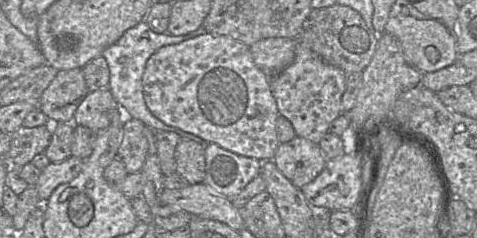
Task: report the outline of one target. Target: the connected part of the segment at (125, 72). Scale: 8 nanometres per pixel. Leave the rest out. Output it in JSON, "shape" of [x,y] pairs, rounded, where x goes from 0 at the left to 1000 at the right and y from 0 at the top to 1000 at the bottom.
{"shape":[[[296,88],[285,109],[268,122],[239,185],[231,189],[214,218],[212,235],[224,256],[231,294],[226,374],[233,382],[264,492],[291,500],[321,546],[363,555],[386,584],[405,588],[423,609],[434,605],[434,597],[419,576],[371,534],[354,529],[325,492],[306,441],[298,353],[298,319],[306,265],[323,218],[340,193],[377,181],[386,168],[428,143],[430,134],[432,126],[419,113],[388,147],[367,151],[350,134],[329,139],[323,134],[304,88]]]}

